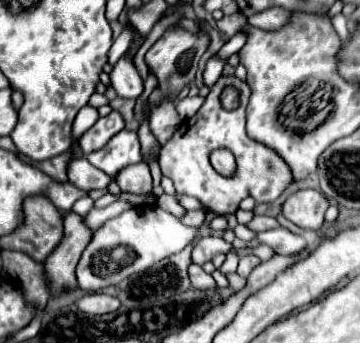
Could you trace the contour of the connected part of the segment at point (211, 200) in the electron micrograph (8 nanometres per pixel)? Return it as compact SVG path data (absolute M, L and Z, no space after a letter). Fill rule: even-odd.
M221 75L219 81L211 87L203 105L199 107L195 115L197 117L195 125L189 127L179 141L167 141L159 153L161 173L173 181L175 189L179 193L199 199L199 203L215 215L235 213L245 197L253 197L257 203L271 203L293 183L289 165L271 147L247 137L245 133L247 101L249 101L249 85L235 75ZM227 85L237 87L241 95L241 105L229 113L219 111L219 93ZM219 147L225 147L235 155L237 161L235 177L219 177L219 173L211 167L209 153Z

